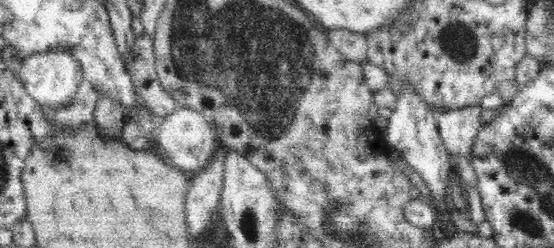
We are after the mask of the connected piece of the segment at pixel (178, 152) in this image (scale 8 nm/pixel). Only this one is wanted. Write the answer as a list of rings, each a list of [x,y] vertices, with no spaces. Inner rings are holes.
[[[176,108],[164,117],[157,133],[161,155],[175,168],[184,172],[199,172],[212,160],[218,140],[214,128],[200,112],[190,108]]]

